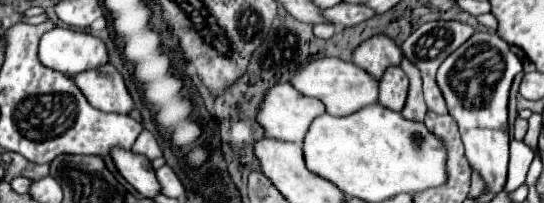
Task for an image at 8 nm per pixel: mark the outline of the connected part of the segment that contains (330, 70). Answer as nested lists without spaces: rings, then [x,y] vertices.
[[[320,58],[300,68],[294,74],[294,88],[306,96],[320,98],[326,104],[326,112],[332,116],[350,116],[370,104],[378,104],[378,80],[354,62],[344,62],[340,58]]]

